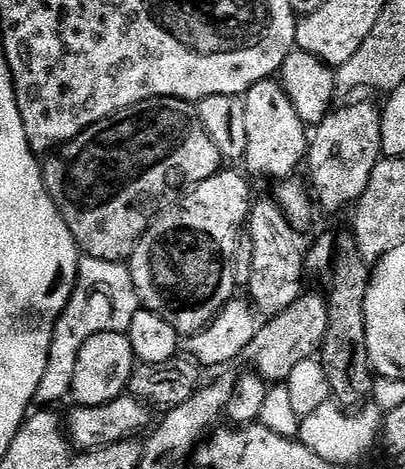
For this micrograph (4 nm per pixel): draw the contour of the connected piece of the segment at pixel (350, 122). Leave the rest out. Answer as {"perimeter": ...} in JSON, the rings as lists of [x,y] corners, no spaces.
{"perimeter":[[[373,104],[338,107],[312,129],[307,144],[307,168],[311,195],[316,207],[325,212],[356,205],[371,182],[375,166],[383,158],[381,151],[381,108]]]}

